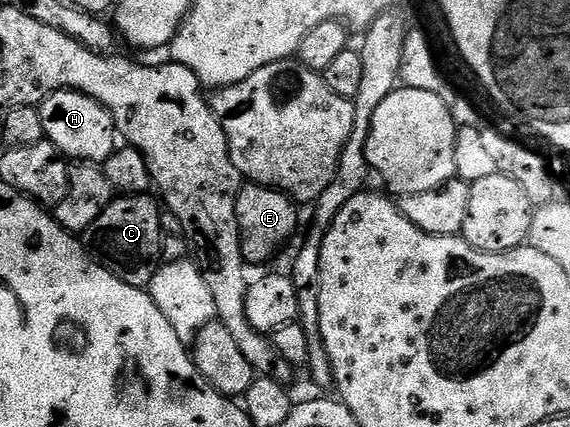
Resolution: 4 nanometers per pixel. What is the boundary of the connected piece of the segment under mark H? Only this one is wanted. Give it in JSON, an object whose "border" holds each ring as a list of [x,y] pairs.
{"border":[[[56,91],[38,108],[44,139],[58,148],[61,155],[88,165],[103,165],[118,149],[118,136],[112,114],[98,101],[77,91]]]}

